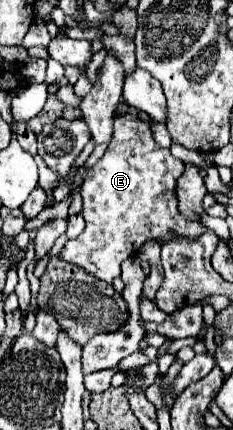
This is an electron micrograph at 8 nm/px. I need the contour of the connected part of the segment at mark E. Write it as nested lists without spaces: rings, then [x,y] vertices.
[[[117,115],[113,121],[113,137],[105,151],[105,155],[89,169],[85,183],[81,187],[83,195],[83,219],[85,219],[85,231],[77,239],[69,239],[65,247],[61,249],[63,261],[69,261],[73,265],[83,267],[87,273],[95,275],[101,281],[113,283],[115,277],[121,275],[121,263],[129,259],[131,255],[139,253],[141,245],[145,241],[157,241],[159,245],[169,241],[169,235],[175,233],[177,237],[185,237],[189,241],[195,241],[201,237],[201,233],[207,231],[199,221],[189,221],[183,217],[177,209],[177,179],[183,175],[185,165],[175,159],[169,149],[159,147],[151,137],[151,127],[141,121],[137,115]]]

